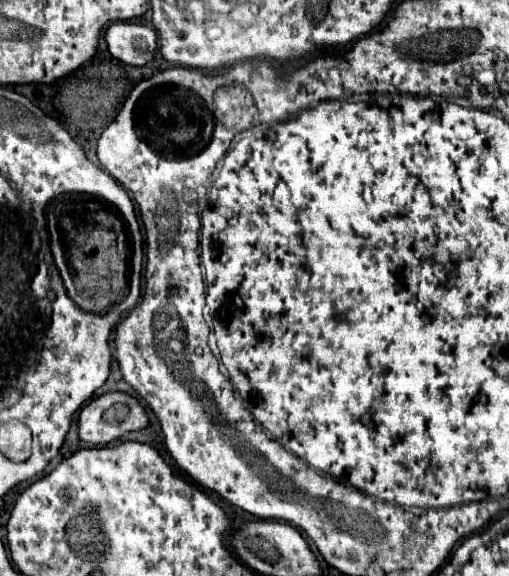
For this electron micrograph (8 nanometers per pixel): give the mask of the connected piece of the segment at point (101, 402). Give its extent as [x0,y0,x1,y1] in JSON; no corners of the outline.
[78,393,148,447]

